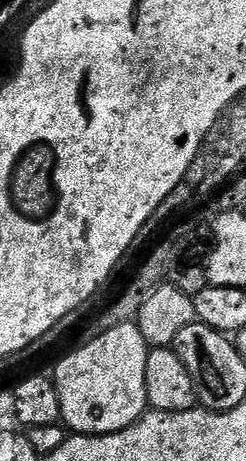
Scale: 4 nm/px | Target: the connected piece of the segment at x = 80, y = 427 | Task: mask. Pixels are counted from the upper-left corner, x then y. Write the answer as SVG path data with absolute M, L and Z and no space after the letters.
M131 321L118 328L110 328L110 332L102 336L89 338L83 344L85 346L78 347L73 354L66 355L57 364L54 373L58 400L62 404L60 416L63 425L78 434L113 434L124 430L143 418L149 409L146 396L146 356L150 349L148 342L135 321Z

